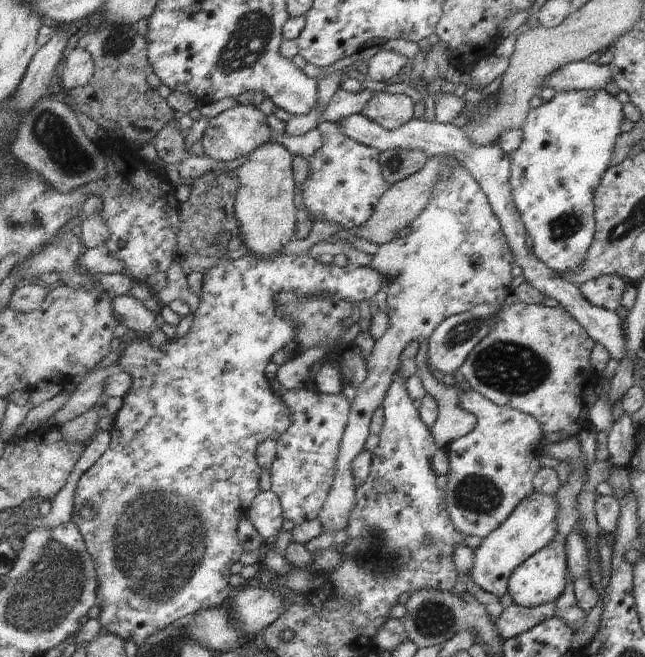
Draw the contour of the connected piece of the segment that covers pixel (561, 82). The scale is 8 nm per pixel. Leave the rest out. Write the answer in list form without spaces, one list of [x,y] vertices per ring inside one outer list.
[[[586,61],[559,67],[544,83],[555,92],[600,90],[604,91],[614,81],[611,64],[602,65]]]

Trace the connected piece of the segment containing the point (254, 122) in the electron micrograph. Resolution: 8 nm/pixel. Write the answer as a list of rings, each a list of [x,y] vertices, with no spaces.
[[[239,105],[232,109],[227,109],[221,114],[210,119],[207,129],[200,141],[202,142],[203,153],[216,160],[235,160],[239,156],[247,156],[265,143],[269,143],[273,136],[268,118],[263,116],[263,112],[258,106]]]

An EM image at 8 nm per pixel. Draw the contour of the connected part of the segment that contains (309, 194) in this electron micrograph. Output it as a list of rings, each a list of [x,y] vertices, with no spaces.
[[[323,121],[317,128],[327,140],[311,162],[302,206],[311,218],[327,219],[353,231],[373,216],[381,197],[392,187],[382,173],[381,152],[344,135],[338,123]]]

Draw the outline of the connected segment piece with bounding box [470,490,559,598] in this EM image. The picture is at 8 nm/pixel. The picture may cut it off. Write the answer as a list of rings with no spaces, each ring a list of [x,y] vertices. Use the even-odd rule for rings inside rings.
[[[539,491],[531,493],[515,509],[515,512],[474,550],[475,560],[470,576],[480,588],[495,596],[505,596],[509,590],[511,575],[527,559],[542,548],[557,540],[556,527],[559,503],[555,495],[544,495]]]

